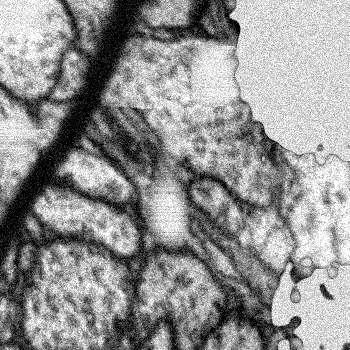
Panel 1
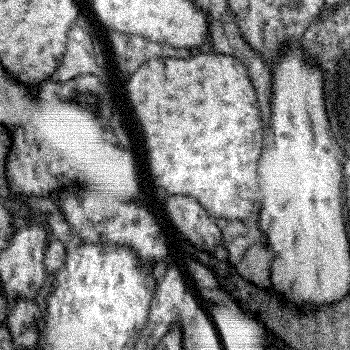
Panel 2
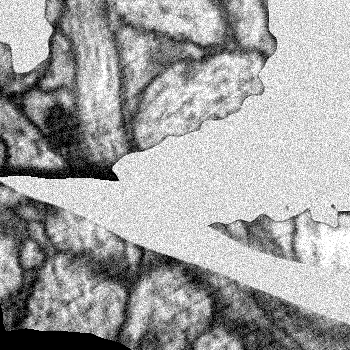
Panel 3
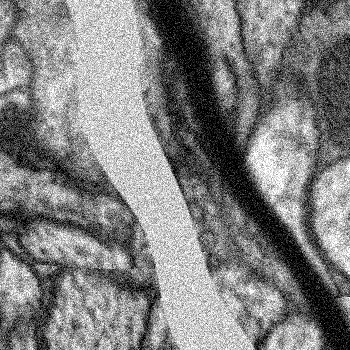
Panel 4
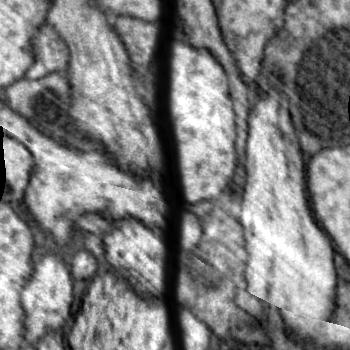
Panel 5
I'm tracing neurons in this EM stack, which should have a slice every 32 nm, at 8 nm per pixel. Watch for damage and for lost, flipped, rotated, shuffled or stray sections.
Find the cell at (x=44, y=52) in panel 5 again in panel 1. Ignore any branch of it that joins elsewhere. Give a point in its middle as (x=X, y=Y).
(x=73, y=85)

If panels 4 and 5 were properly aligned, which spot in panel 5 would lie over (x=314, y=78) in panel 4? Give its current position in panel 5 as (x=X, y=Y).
(x=294, y=69)

